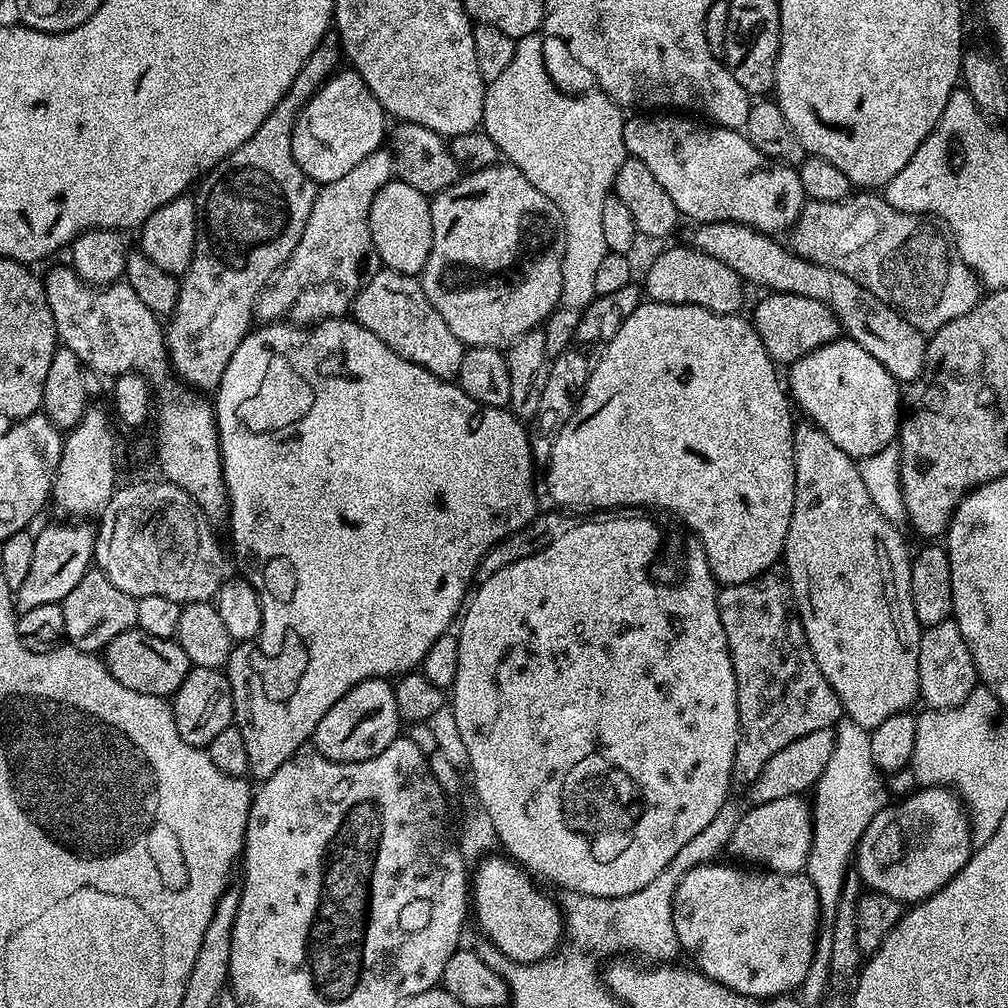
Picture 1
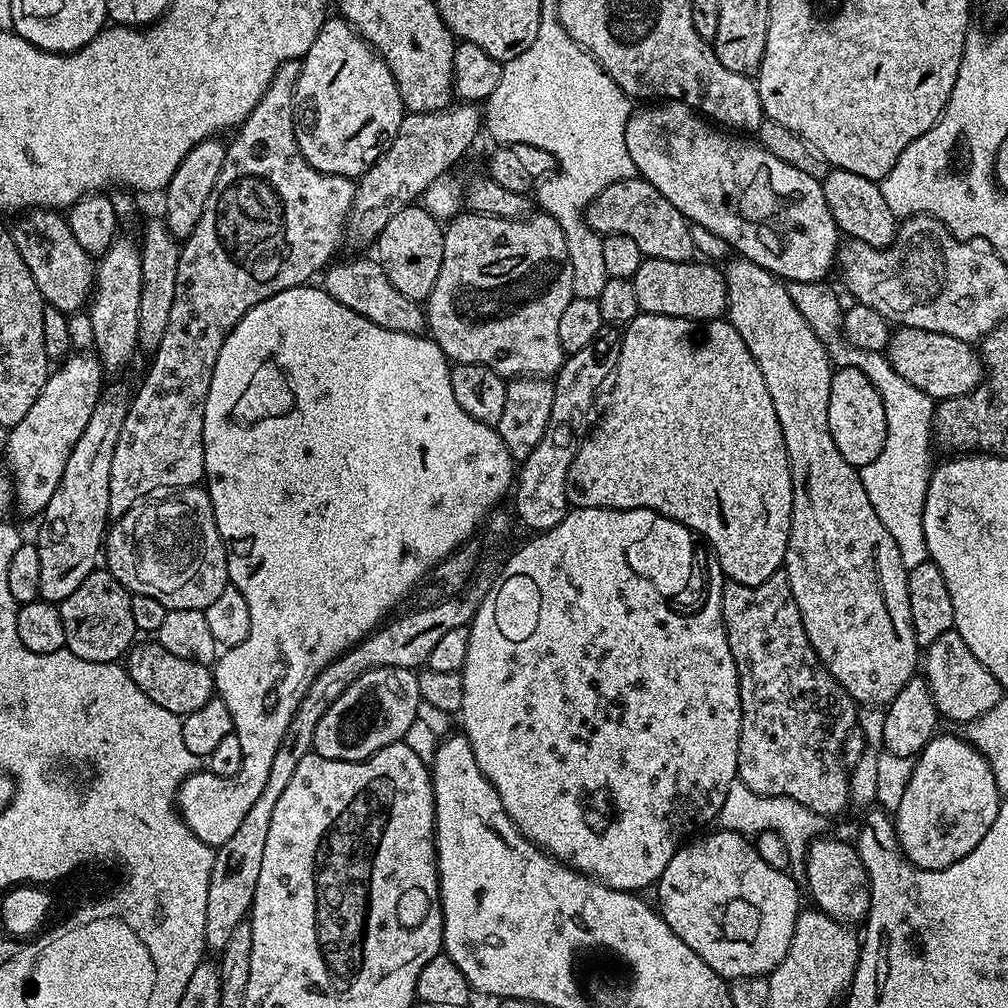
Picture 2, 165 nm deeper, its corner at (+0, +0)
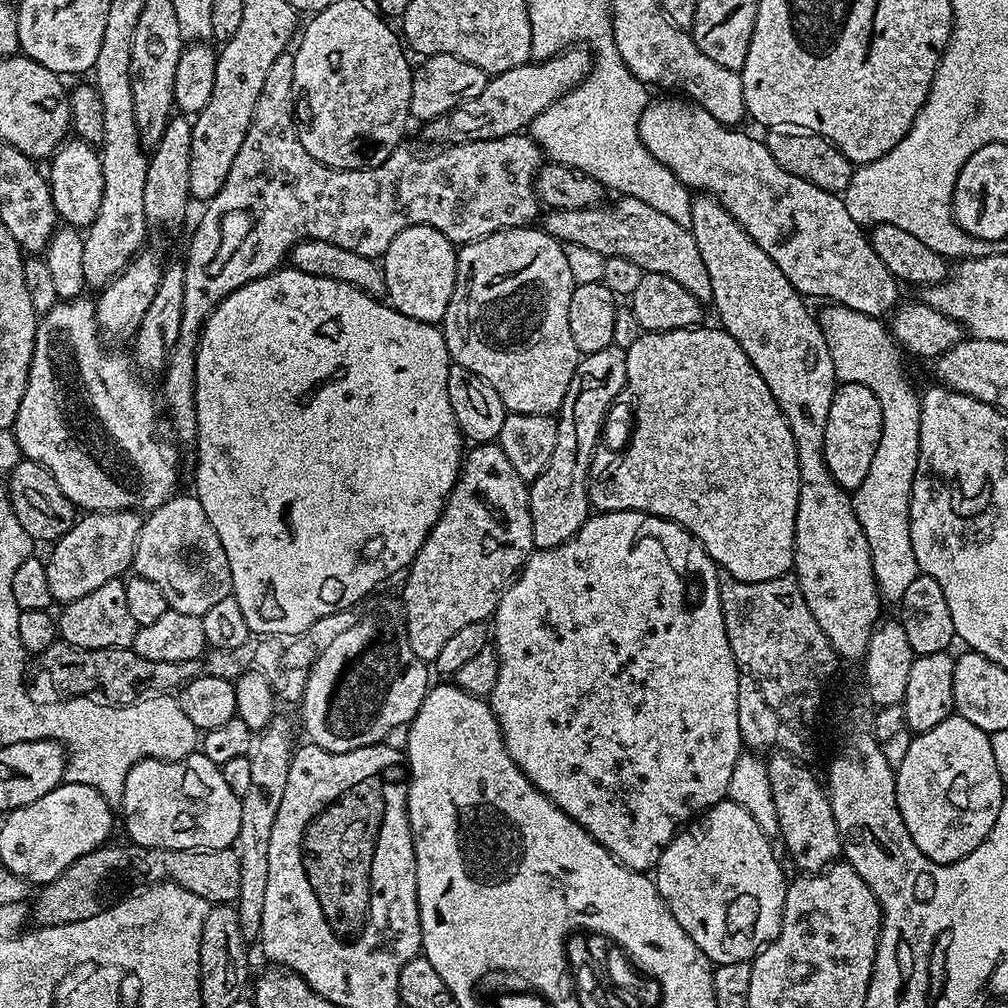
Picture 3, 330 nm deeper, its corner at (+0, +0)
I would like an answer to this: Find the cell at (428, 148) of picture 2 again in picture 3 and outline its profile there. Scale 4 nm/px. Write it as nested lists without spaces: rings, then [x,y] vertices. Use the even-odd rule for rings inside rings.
[[[573,46],[550,60],[537,60],[514,66],[514,70],[495,73],[478,98],[470,98],[470,102],[460,105],[453,112],[423,121],[424,136],[430,143],[436,144],[432,146],[447,146],[523,133],[532,120],[538,118],[538,114],[570,89],[577,88],[591,70],[591,55],[583,47]]]

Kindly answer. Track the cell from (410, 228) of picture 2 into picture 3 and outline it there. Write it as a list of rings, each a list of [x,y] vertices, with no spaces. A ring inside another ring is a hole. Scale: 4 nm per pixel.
[[[406,226],[406,230],[390,242],[382,257],[387,303],[406,314],[406,318],[439,325],[454,294],[457,251],[457,245],[448,240],[446,234],[434,230],[434,226]]]

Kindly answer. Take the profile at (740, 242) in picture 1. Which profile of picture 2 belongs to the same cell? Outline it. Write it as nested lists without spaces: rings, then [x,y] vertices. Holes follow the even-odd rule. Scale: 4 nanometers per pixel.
[[[897,327],[888,339],[886,355],[890,366],[894,366],[906,382],[918,386],[918,390],[934,402],[973,392],[984,378],[979,351],[969,341],[950,338],[950,334],[938,334],[934,330]]]

